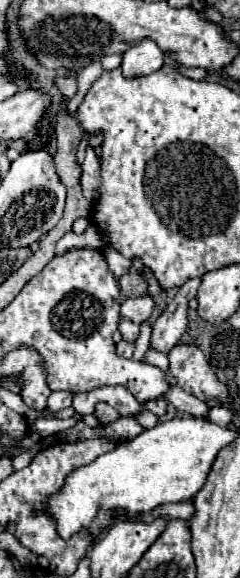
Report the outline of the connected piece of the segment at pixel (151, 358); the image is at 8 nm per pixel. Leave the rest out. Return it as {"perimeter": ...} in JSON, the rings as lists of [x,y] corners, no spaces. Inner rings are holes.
{"perimeter":[[[147,350],[147,352],[145,352],[145,358],[143,358],[143,362],[147,362],[147,364],[153,364],[153,366],[159,366],[163,372],[165,372],[165,370],[167,370],[167,366],[169,366],[167,354],[163,354],[163,352],[157,352],[157,350]]]}

